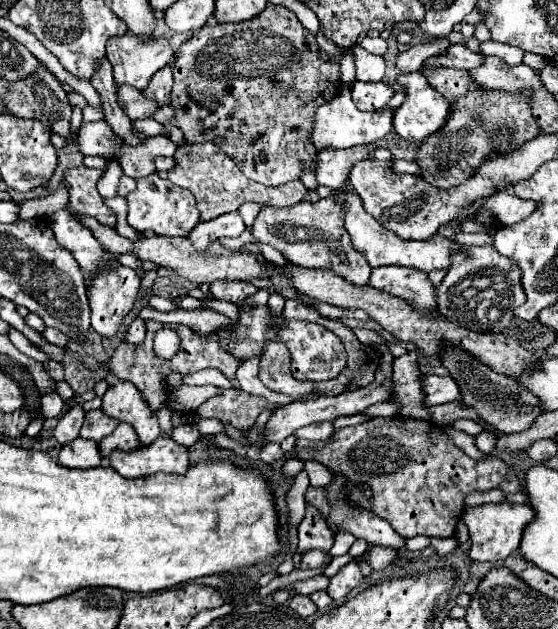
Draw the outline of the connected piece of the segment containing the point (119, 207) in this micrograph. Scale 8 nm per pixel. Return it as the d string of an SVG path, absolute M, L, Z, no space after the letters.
M121 196L109 199L105 198L104 202L114 210L117 216L117 230L119 230L119 234L123 234L123 236L127 236L127 238L131 238L131 240L137 240L137 238L139 238L139 232L135 232L135 230L127 224L126 216L128 208L125 198Z

